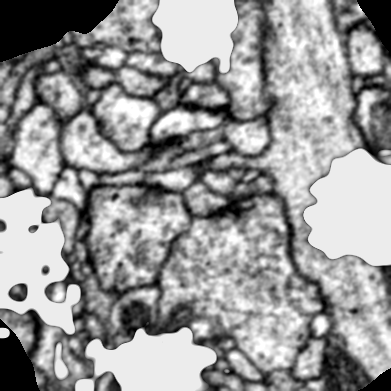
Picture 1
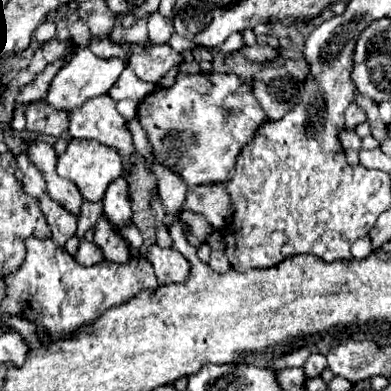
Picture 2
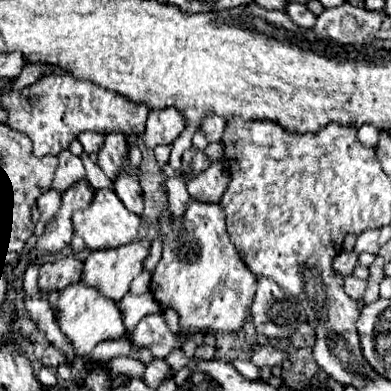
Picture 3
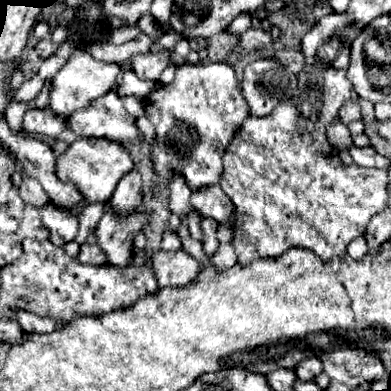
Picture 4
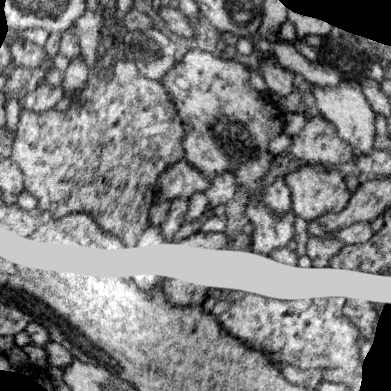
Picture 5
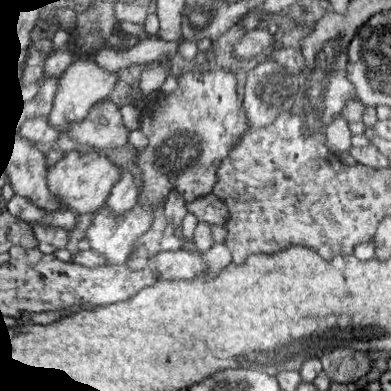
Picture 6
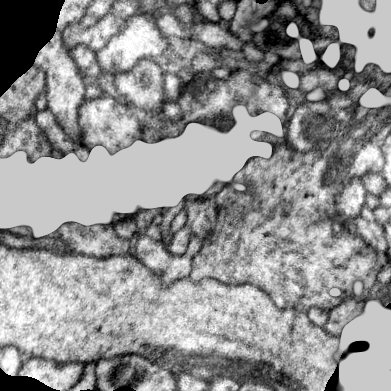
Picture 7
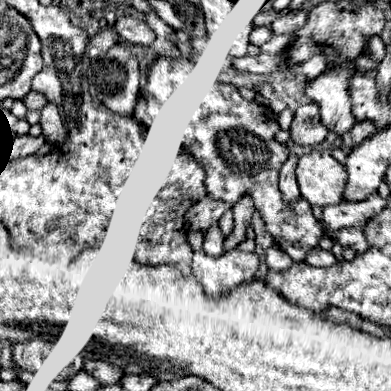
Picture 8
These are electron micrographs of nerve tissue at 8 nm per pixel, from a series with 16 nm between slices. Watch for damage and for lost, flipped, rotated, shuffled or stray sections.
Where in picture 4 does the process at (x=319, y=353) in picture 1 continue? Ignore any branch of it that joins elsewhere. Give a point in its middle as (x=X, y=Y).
(x=386, y=226)

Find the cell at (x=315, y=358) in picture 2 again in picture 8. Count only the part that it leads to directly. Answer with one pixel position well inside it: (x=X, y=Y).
(x=107, y=375)

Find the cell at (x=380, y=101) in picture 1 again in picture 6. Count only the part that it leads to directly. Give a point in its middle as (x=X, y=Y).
(x=236, y=390)

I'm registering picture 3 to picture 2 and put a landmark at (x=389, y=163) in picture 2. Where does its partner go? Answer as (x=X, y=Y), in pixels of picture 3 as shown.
(x=387, y=234)

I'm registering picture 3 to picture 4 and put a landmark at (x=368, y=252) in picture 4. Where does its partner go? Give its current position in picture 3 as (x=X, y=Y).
(x=379, y=131)

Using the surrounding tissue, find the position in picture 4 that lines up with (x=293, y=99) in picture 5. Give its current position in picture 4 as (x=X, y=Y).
(x=134, y=82)

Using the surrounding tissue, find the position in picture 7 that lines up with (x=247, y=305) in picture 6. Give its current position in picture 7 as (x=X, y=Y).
(x=183, y=312)

